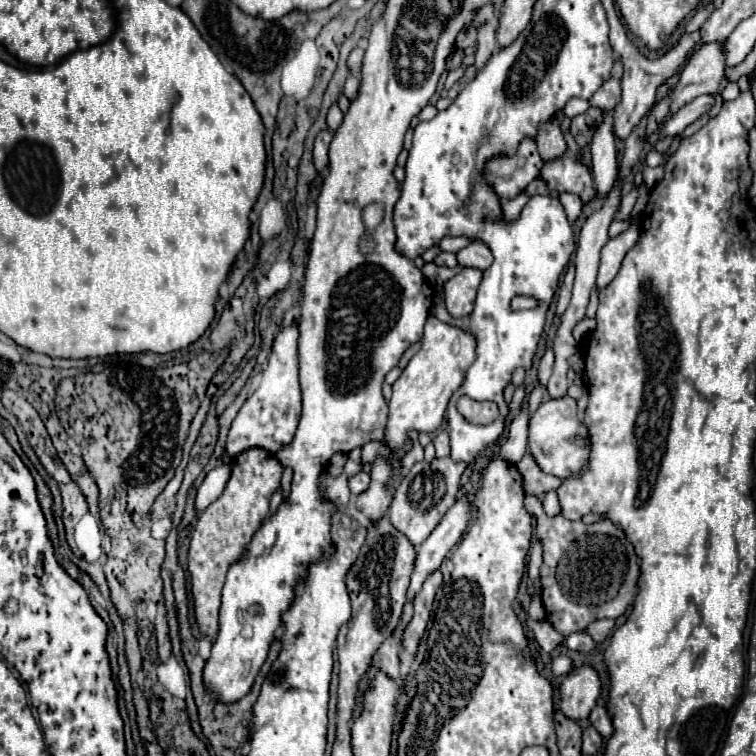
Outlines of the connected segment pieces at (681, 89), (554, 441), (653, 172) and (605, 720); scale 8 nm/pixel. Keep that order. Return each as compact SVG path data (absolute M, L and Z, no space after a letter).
M721 42L705 44L685 66L681 78L673 90L673 102L669 114L675 114L681 106L689 104L701 94L717 94L719 82L725 72L725 56L721 52Z
M565 396L561 400L547 400L541 402L537 412L529 418L529 440L527 450L535 458L537 466L553 474L557 478L569 478L577 476L585 460L589 456L589 440L587 440L587 428L577 418L577 402L571 396Z
M643 165L643 183L650 189L653 188L664 177L665 166L657 166L655 168Z
M595 706L595 708L591 710L589 720L591 720L591 724L595 726L595 730L597 730L603 738L609 738L609 736L613 734L613 724L611 724L611 720L609 720L609 716L607 716L607 710L605 710L603 706Z

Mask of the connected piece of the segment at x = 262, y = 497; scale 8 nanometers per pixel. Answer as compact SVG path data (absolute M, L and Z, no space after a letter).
M249 448L233 458L231 462L231 478L227 482L225 492L219 500L215 500L201 516L193 530L187 570L191 576L191 596L195 606L195 620L199 632L213 640L219 630L219 606L221 606L221 588L225 584L225 576L231 564L239 562L239 558L247 552L247 546L253 534L261 528L265 518L269 516L269 500L281 488L283 466L281 462L261 448Z

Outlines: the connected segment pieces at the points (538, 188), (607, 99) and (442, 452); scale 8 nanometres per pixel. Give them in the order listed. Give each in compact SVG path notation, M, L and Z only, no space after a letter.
M535 178L525 189L530 197L534 195L549 195L550 190L540 178Z
M609 78L599 86L599 90L589 100L589 104L601 110L611 110L613 106L617 106L619 100L621 100L621 82L617 78Z
M441 430L435 438L433 438L433 444L435 444L435 450L437 450L437 456L443 458L443 456L449 456L449 434L445 430Z

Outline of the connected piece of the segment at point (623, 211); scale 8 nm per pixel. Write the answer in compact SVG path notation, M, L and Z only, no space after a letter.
M635 187L629 194L625 194L623 196L623 200L621 200L621 208L619 208L619 212L617 212L617 220L625 220L629 214L631 214L631 210L633 210L633 204L635 204L635 200L637 200L637 196L639 196L639 188Z

